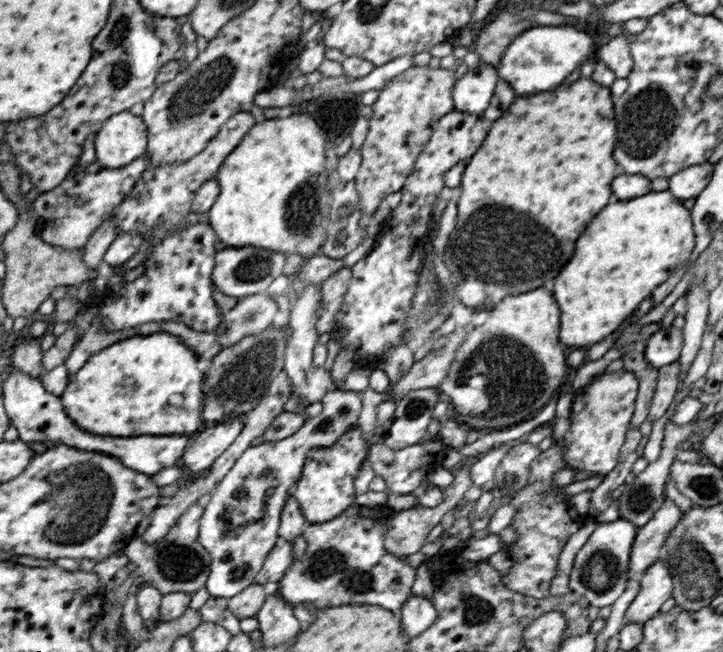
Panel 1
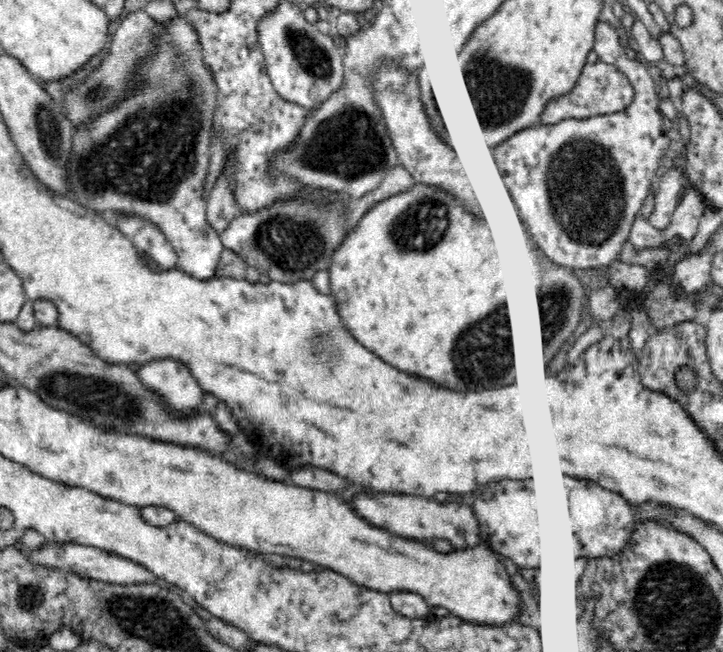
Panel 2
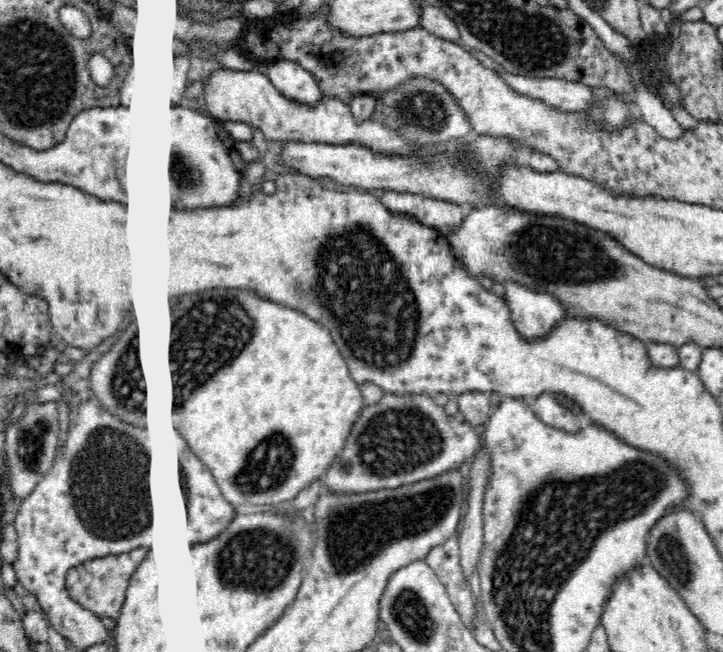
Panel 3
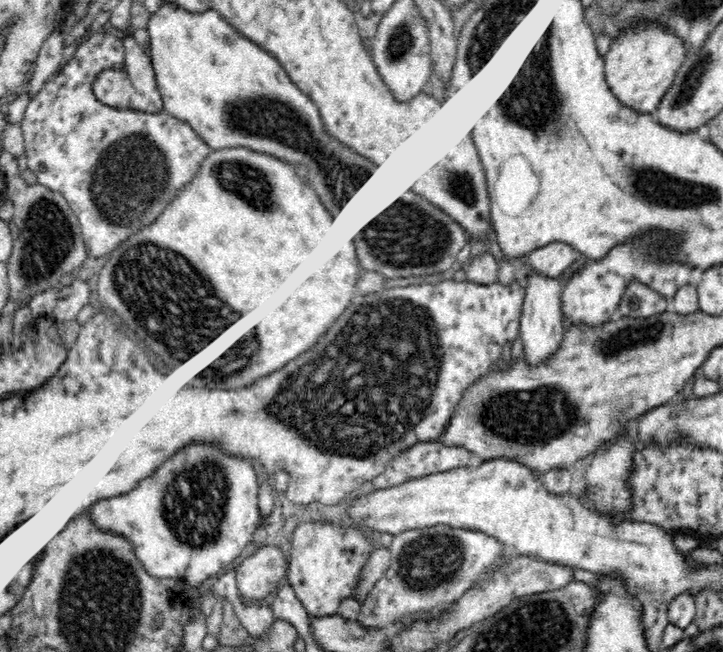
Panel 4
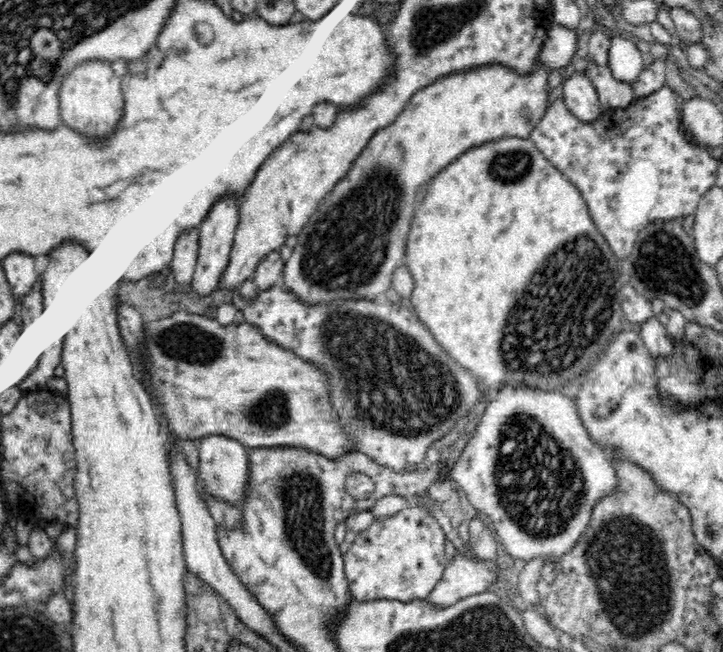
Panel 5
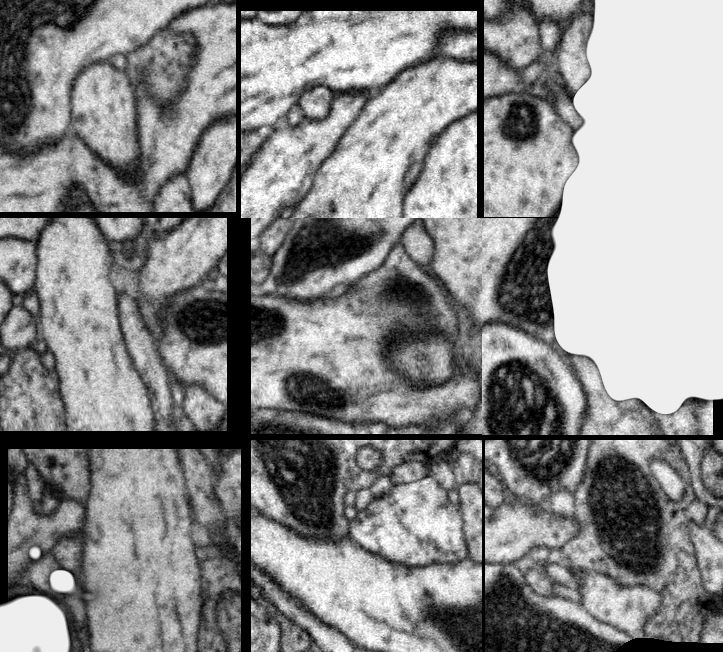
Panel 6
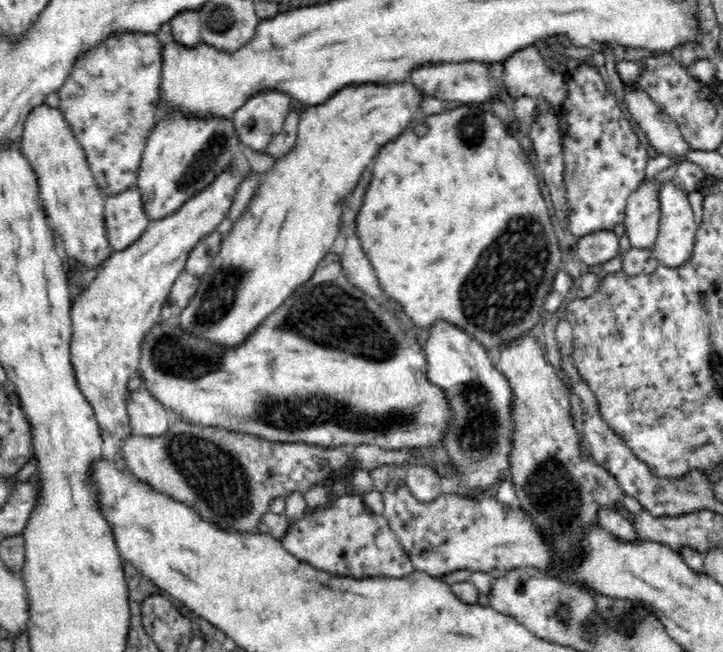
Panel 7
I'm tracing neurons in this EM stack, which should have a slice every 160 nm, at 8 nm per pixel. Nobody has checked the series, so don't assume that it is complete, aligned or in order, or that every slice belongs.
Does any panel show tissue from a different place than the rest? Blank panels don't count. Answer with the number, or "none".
1

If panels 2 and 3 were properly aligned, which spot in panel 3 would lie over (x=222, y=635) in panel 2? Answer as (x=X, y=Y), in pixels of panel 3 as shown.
(x=477, y=34)

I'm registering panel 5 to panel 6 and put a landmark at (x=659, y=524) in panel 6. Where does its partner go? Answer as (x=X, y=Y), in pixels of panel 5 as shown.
(x=653, y=566)

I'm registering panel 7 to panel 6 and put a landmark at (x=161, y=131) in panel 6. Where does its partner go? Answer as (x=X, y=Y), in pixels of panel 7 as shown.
(x=103, y=162)

